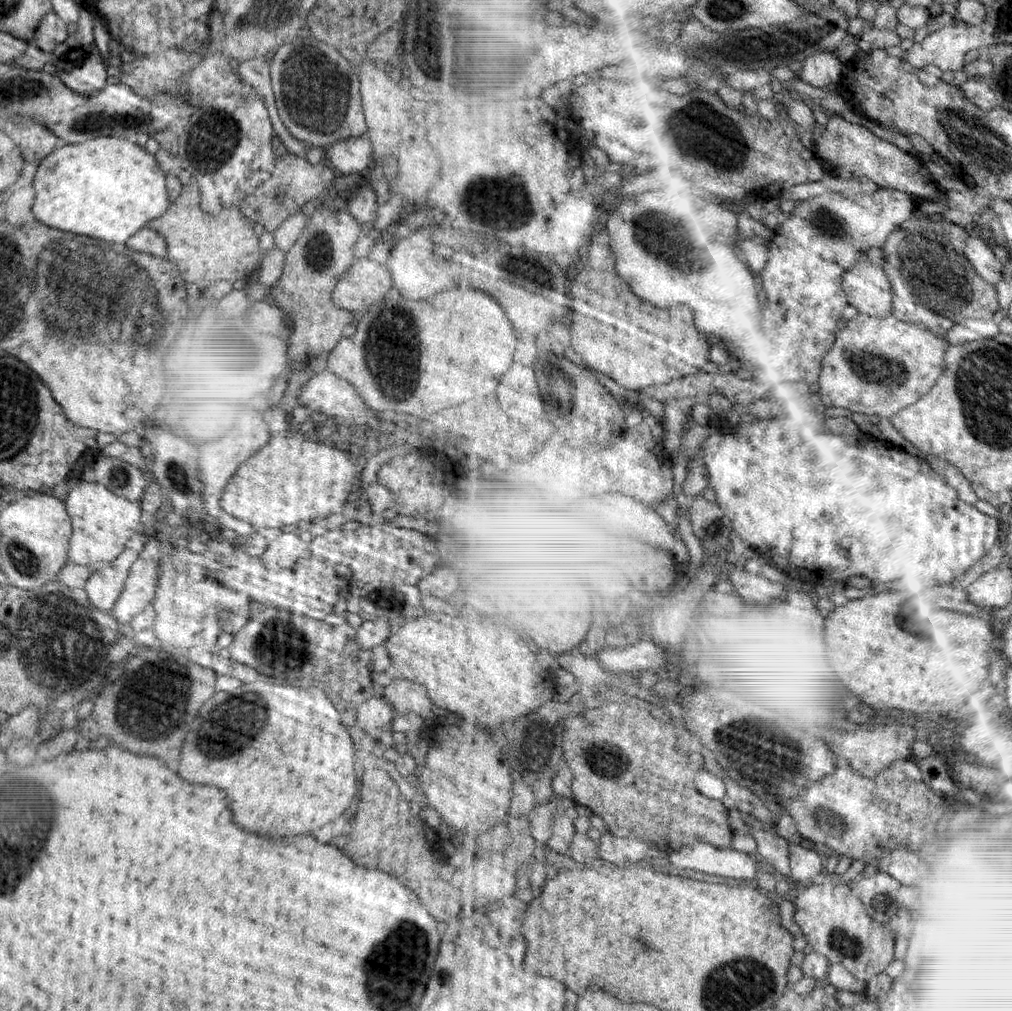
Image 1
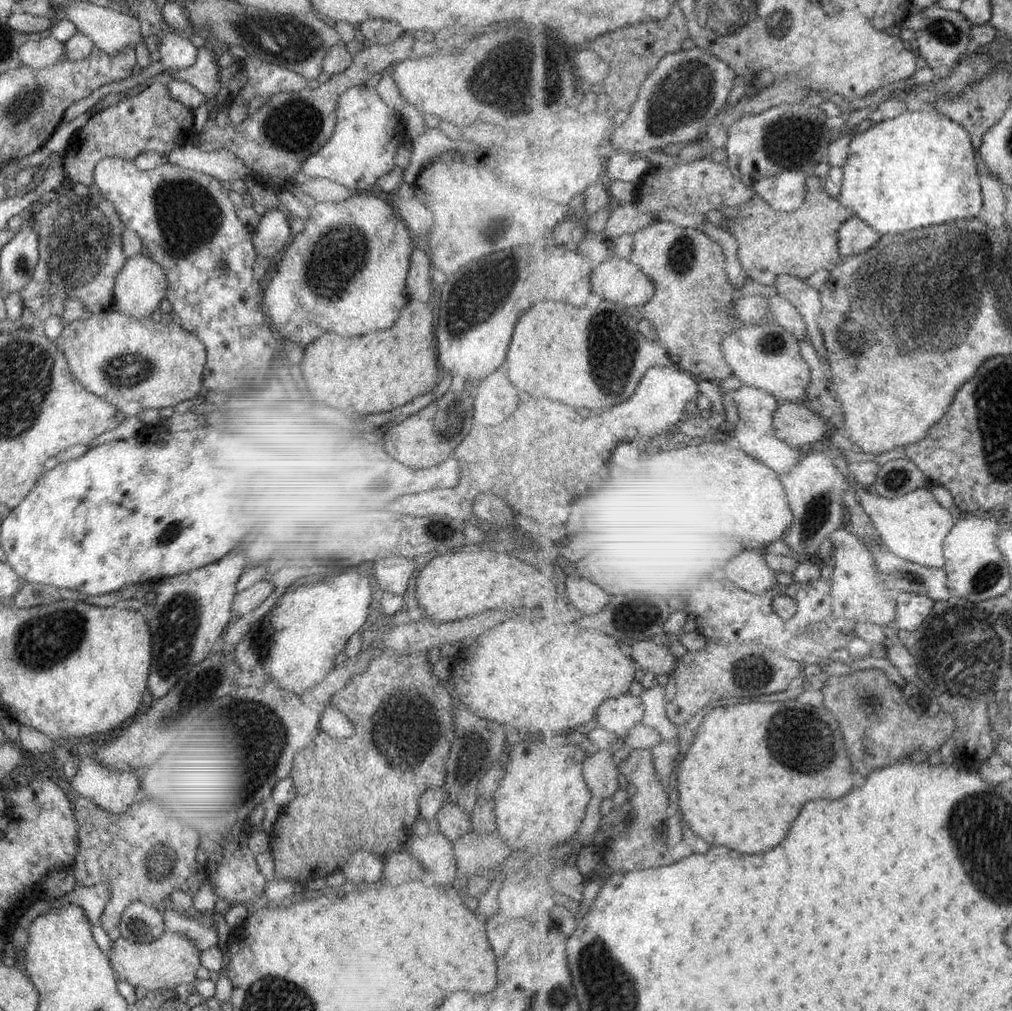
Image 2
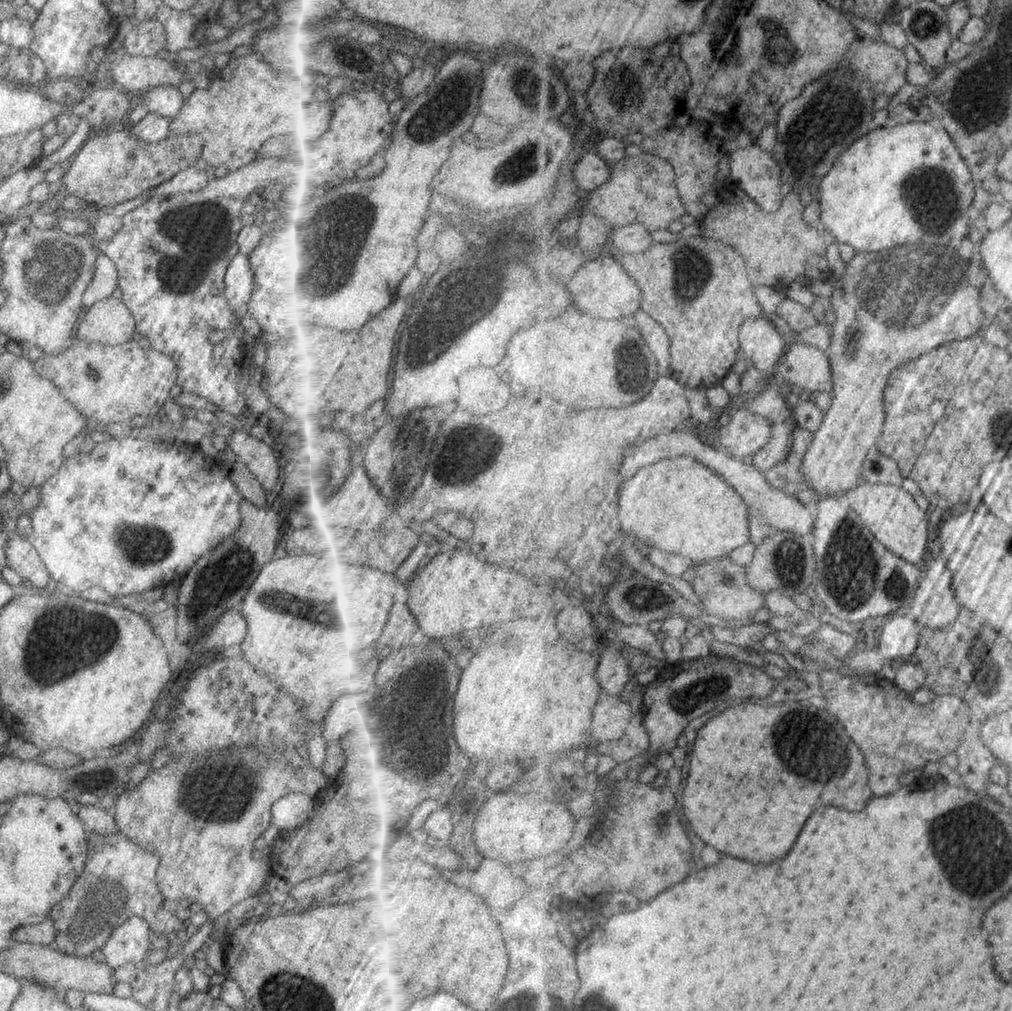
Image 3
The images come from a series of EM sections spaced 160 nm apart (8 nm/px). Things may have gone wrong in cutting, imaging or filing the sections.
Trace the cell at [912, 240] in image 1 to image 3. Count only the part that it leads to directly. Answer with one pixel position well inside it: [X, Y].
[44, 274]

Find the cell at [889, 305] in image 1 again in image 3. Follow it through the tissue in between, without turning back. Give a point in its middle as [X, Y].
[109, 323]

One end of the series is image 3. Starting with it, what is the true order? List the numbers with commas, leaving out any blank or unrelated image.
3, 2, 1

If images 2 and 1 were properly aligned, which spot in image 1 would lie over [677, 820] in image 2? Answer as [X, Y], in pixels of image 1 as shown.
[340, 810]

